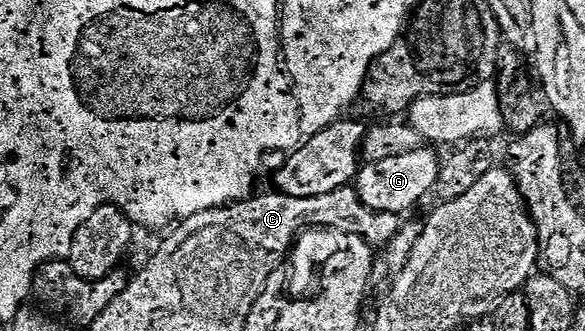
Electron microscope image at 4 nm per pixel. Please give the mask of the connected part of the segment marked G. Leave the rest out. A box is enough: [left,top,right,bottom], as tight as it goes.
[353,149,440,216]

